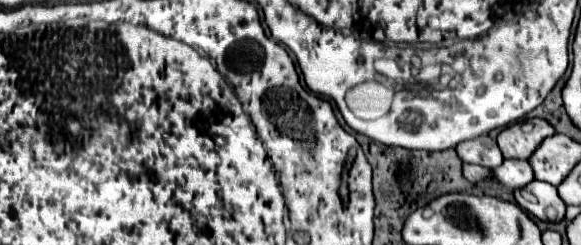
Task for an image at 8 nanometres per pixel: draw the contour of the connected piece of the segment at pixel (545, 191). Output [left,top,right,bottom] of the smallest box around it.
[515,180,565,220]

